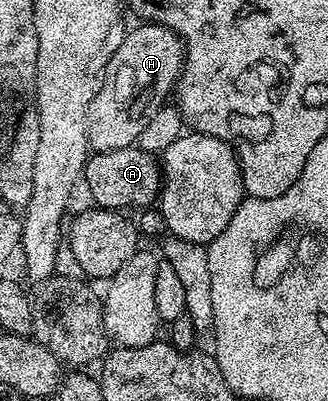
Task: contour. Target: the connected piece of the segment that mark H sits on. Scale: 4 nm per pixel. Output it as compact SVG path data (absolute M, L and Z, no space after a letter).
M146 22L138 24L138 26L135 29L130 28L126 32L123 43L119 45L118 50L108 61L105 76L87 109L89 146L92 152L102 153L134 146L140 131L143 131L144 124L151 119L159 106L170 98L181 75L185 62L185 46L181 38L165 25Z

